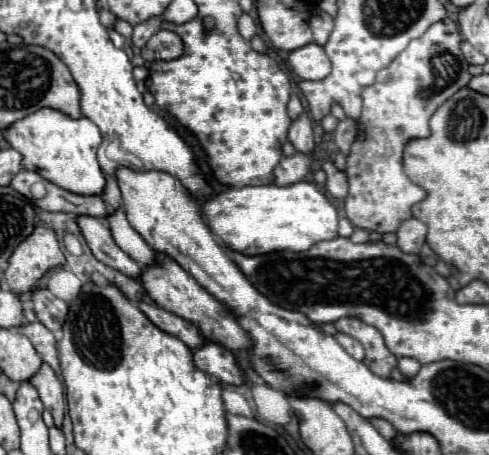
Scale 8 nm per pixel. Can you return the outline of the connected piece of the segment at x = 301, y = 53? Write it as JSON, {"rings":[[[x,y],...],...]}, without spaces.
{"rings":[[[306,44],[292,50],[288,62],[302,80],[322,80],[330,74],[330,60],[318,44]]]}

